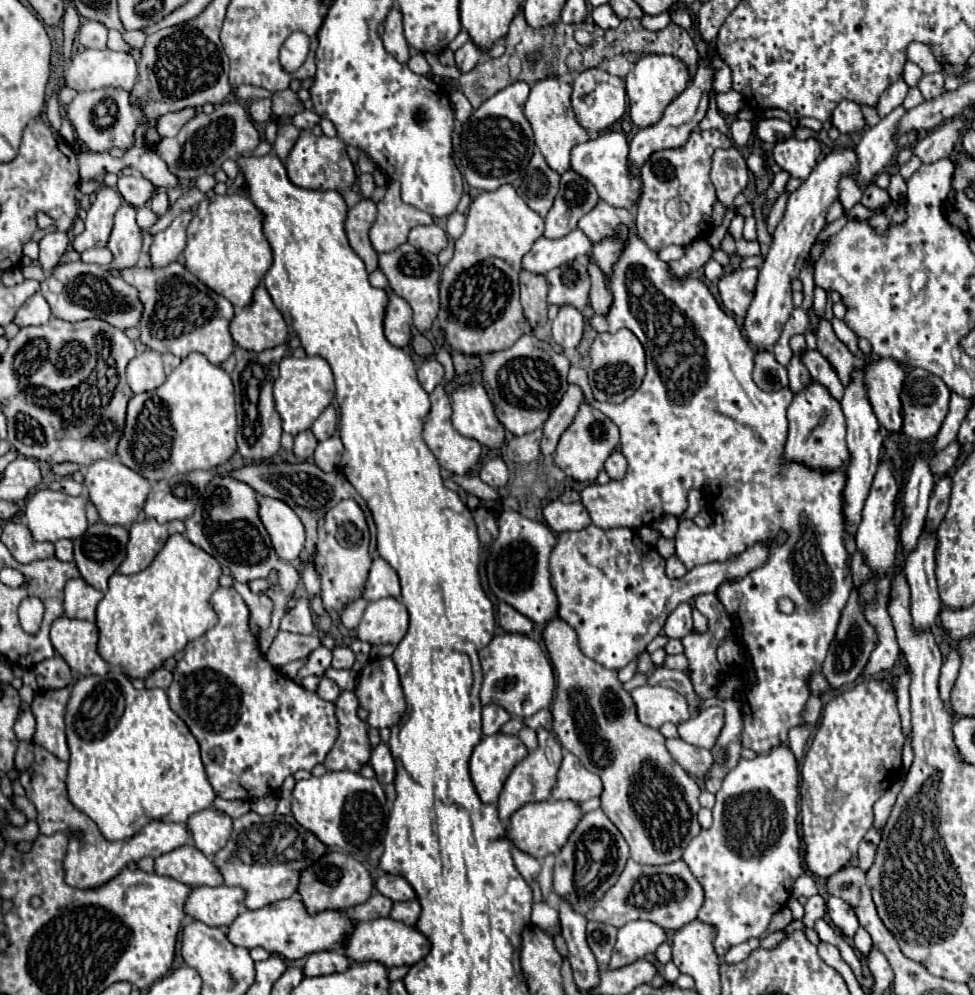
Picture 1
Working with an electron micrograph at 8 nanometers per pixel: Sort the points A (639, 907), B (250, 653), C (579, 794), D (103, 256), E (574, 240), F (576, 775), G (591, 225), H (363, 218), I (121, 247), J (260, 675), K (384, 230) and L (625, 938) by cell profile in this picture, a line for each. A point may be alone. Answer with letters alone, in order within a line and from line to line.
A
B J
C F
D
E
G
H
I
K
L

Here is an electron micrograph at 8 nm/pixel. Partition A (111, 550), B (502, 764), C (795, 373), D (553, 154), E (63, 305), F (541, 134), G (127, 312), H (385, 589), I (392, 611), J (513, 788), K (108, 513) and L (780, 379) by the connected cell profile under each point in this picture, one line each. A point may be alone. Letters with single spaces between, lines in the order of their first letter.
A
B
C
D F
E G
H
I
J
K
L

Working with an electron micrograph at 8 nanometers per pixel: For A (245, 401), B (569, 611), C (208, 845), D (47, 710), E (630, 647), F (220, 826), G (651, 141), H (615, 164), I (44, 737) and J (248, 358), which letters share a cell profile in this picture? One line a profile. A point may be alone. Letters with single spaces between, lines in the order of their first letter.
A J
B E
C F
D I
G
H

